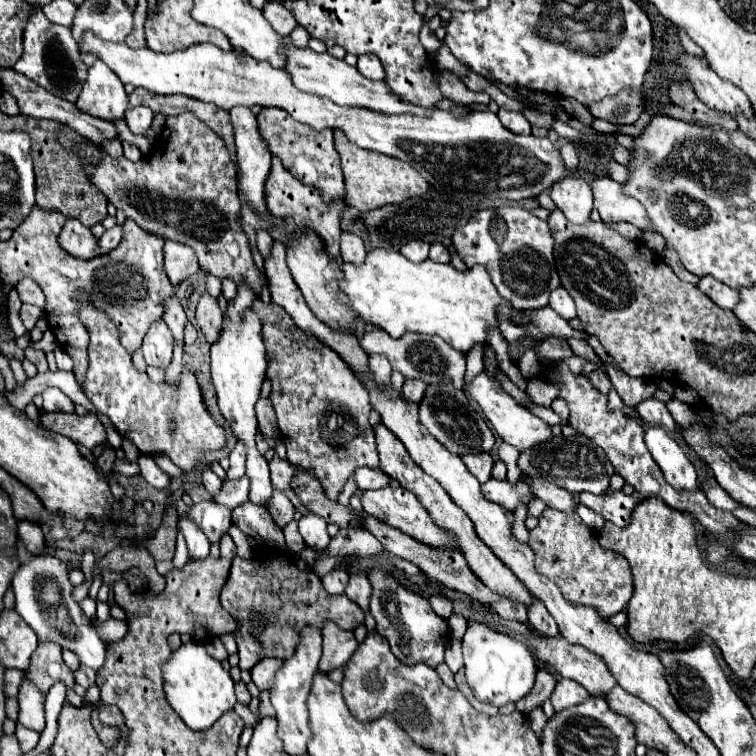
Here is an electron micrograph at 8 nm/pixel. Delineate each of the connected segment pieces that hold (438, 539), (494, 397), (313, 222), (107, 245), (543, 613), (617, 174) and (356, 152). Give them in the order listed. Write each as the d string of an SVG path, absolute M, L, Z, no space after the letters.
M388 486L388 488L382 488L382 490L362 490L360 492L360 502L362 502L362 508L364 508L366 514L382 520L388 526L394 526L394 528L402 530L404 534L408 534L408 536L412 536L412 538L428 544L428 546L436 546L436 548L454 548L456 546L454 538L448 532L440 530L432 522L430 514L416 500L416 496L408 490L404 490L404 488L390 488Z
M484 372L478 374L478 378L468 386L468 394L480 404L480 408L484 410L488 422L490 422L490 424L494 426L494 430L498 432L498 436L500 436L506 444L518 448L520 452L526 450L526 448L532 448L532 446L536 446L536 444L550 442L550 440L554 438L554 434L552 434L552 430L550 430L550 426L548 426L546 422L542 422L538 416L534 416L528 408L520 406L510 394L506 394L506 392L502 390L502 386L500 386L496 380L488 378L488 374L484 374Z
M276 156L272 158L272 170L268 174L268 182L264 184L264 196L268 200L268 210L272 210L272 216L292 218L296 222L296 226L316 228L316 234L320 234L324 238L328 250L332 250L332 258L336 258L336 264L342 266L342 258L340 258L340 212L344 208L344 202L326 204L318 190L314 190L312 186L304 186L300 180L292 178L292 174L282 168L280 158L276 158Z
M114 226L112 230L106 230L102 236L100 236L100 242L98 242L98 248L100 248L100 256L110 252L122 238L122 226Z
M534 602L530 608L528 608L528 622L530 626L540 632L540 634L546 634L546 636L558 636L558 626L554 622L554 618L550 616L550 612L546 610L544 602Z
M614 160L608 164L608 176L610 176L612 180L616 180L616 182L624 182L624 180L628 178L628 174L626 174L626 168L624 168L622 164L614 162Z
M334 130L334 146L342 160L342 170L344 170L344 180L346 180L346 204L352 208L358 208L360 212L382 208L386 204L400 204L428 190L426 180L408 162L358 148L356 144L348 142L348 138L340 134L340 130Z

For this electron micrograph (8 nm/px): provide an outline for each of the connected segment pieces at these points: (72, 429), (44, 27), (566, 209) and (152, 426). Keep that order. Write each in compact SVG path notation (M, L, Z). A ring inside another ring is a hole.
M50 412L50 414L40 416L40 424L44 430L62 434L62 436L70 438L72 442L82 444L90 450L106 440L106 430L92 412L86 416L78 416L78 414L70 416L70 414L62 414L62 412Z
M34 6L34 12L24 30L24 54L14 64L14 70L28 76L38 86L46 88L50 94L56 94L58 98L66 98L68 102L76 102L84 86L88 68L80 58L80 50L70 34L70 28L48 22L48 18L40 12L40 6Z
M566 176L550 188L550 198L564 212L568 222L584 224L592 212L592 188L582 178Z
M84 300L80 304L80 318L90 332L90 366L84 382L84 394L112 420L120 436L128 438L142 454L168 454L168 458L186 472L200 464L202 452L220 450L224 446L226 432L206 412L194 374L182 372L178 388L172 388L166 382L154 384L148 374L142 374L132 366L130 354L118 340L116 326L104 312ZM170 420L176 420L174 432L170 430Z

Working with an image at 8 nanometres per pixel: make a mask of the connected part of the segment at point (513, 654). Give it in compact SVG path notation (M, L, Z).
M470 624L462 640L462 652L468 686L476 700L484 704L500 708L508 702L518 702L534 686L534 676L538 672L534 656L526 644L510 638L508 634L494 632L484 624Z

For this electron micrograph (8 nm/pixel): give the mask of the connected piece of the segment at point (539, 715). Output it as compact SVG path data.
M536 708L536 710L532 710L530 714L528 714L528 718L530 718L530 726L532 726L532 730L534 730L534 734L538 736L538 738L542 738L542 730L544 730L544 726L546 726L546 714L542 712L542 708Z

